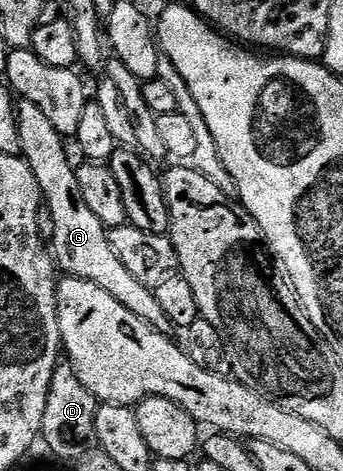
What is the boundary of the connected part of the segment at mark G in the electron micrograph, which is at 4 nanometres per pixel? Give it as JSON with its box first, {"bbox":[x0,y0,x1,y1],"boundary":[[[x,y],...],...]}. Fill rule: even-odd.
{"bbox":[16,100,172,331],"boundary":[[[22,100],[17,103],[16,109],[22,145],[21,157],[30,165],[40,184],[45,206],[52,208],[52,257],[57,269],[63,275],[83,278],[104,288],[108,296],[116,296],[116,300],[120,300],[120,304],[124,304],[128,312],[136,312],[140,320],[149,322],[157,330],[169,331],[172,326],[170,317],[164,312],[164,308],[160,308],[153,290],[140,284],[140,280],[136,280],[136,276],[128,272],[124,260],[120,260],[116,252],[107,226],[96,220],[92,208],[88,208],[88,203],[84,201],[78,171],[72,168],[72,164],[68,164],[68,156],[64,156],[64,136],[56,132],[56,128],[52,128],[52,120],[48,120],[48,116],[44,116],[44,112],[36,108],[36,104]]]}

